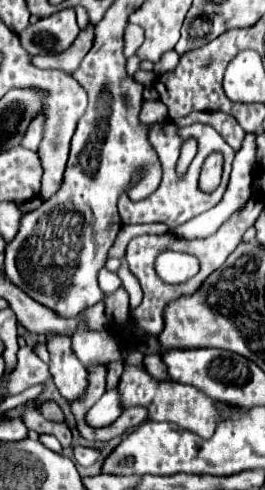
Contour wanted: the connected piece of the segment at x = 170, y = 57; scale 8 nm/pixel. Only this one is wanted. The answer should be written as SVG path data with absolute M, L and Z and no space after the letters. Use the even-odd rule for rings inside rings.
M170 50L170 52L166 52L166 54L156 62L154 72L156 72L156 74L166 74L166 72L174 70L176 64L178 64L178 60L180 60L178 52L176 52L176 50Z

